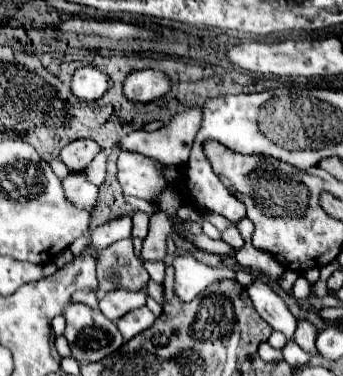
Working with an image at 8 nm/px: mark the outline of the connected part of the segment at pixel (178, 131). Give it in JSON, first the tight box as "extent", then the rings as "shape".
{"extent":[119,109,201,165],"shape":[[[189,109],[157,131],[133,131],[119,141],[121,151],[141,153],[157,159],[163,165],[185,165],[189,159],[191,143],[199,129],[201,109]]]}

